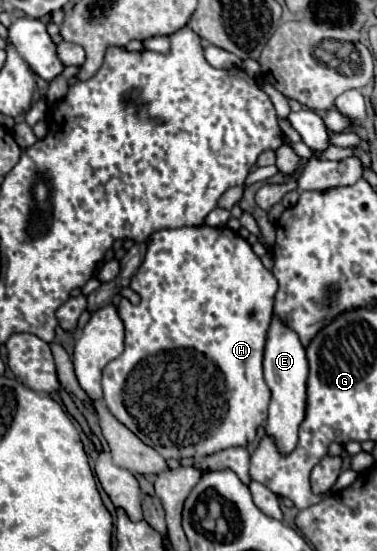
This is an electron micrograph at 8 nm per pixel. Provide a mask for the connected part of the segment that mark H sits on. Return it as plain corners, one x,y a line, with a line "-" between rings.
198,225
198,227
180,227
180,229
160,229
154,231
146,239
146,257
136,271
136,275
130,279
130,289
140,295
140,303
132,305
128,299
120,299
118,303
118,315
126,329
124,339
124,353
110,361
104,367
102,375
102,389
104,389
104,403
108,411
126,425
134,435
138,435
146,445
156,449
164,459
182,459
182,457
206,457
220,449
228,447
246,447
258,433
258,427
266,421
266,411
270,403
270,389
264,381
262,373
262,361
264,361
264,345
266,335
272,323
272,307
274,307
274,295
278,291
276,277
262,265
260,257
252,251
250,243
242,239
236,231
230,227
210,227
210,225

